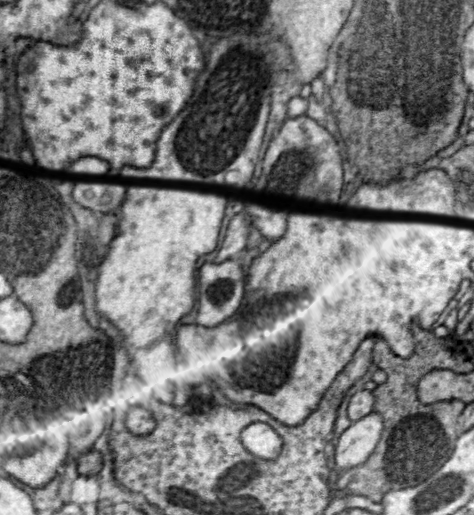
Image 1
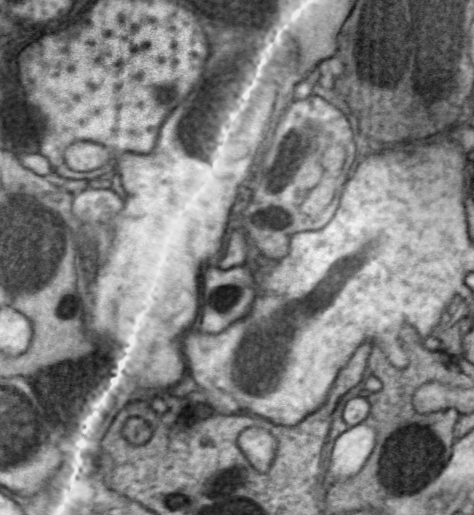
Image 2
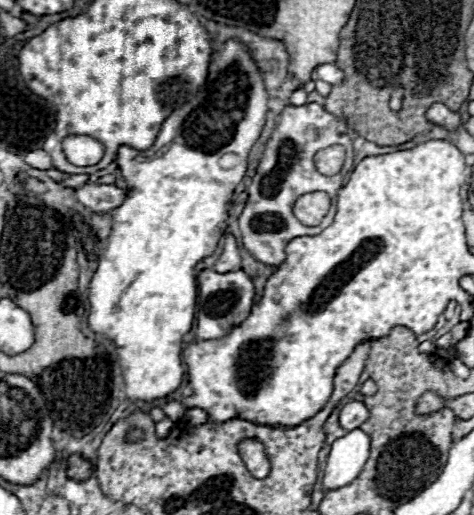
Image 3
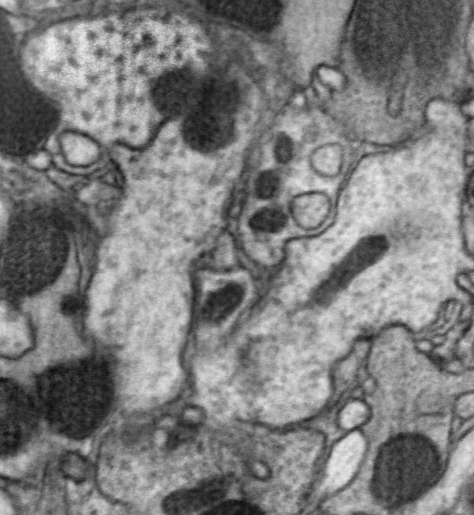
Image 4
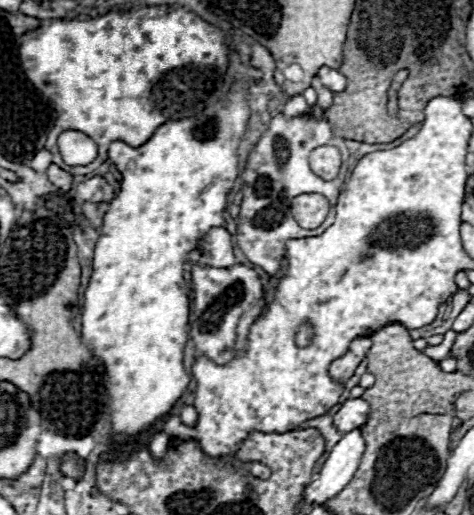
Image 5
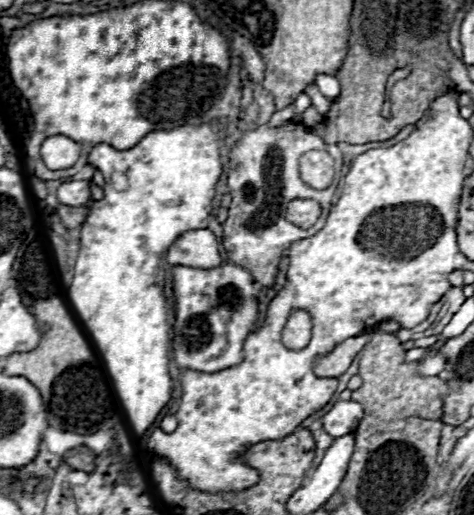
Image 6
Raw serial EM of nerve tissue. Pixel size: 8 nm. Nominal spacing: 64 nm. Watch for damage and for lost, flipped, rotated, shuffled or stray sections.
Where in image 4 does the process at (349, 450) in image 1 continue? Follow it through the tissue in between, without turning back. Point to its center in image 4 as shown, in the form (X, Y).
(344, 463)

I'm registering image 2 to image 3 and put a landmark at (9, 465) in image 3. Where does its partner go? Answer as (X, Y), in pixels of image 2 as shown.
(6, 470)

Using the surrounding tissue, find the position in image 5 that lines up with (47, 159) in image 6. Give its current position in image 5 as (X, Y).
(64, 151)

